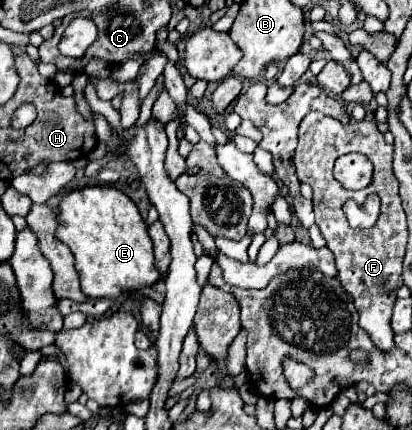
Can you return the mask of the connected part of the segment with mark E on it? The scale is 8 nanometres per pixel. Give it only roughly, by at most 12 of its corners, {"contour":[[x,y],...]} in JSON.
{"contour":[[89,186],[59,204],[81,292],[115,300],[161,280],[137,206]]}

